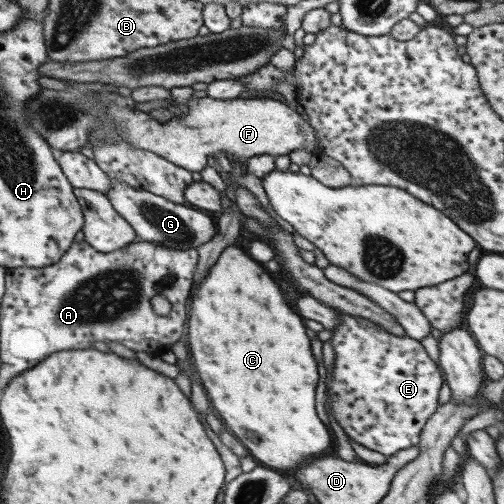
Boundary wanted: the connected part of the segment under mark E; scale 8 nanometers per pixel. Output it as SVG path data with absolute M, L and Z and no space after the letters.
M334 310L337 314L338 323L332 330L329 330L325 335L327 335L327 341L331 344L335 361L333 363L333 369L331 369L331 375L326 374L325 388L326 395L330 395L331 399L331 412L337 424L342 428L344 434L349 436L351 440L357 442L365 448L375 450L375 452L380 452L383 456L388 457L392 454L395 454L399 449L406 449L418 444L419 433L423 428L425 421L435 412L435 409L438 407L437 396L439 396L439 388L443 384L444 379L442 378L441 372L439 372L439 367L437 363L427 357L427 354L423 350L423 347L418 340L409 338L408 336L393 336L388 332L385 332L382 328L379 328L376 324L373 324L371 321L361 319L359 317L351 317L345 312L338 312Z

